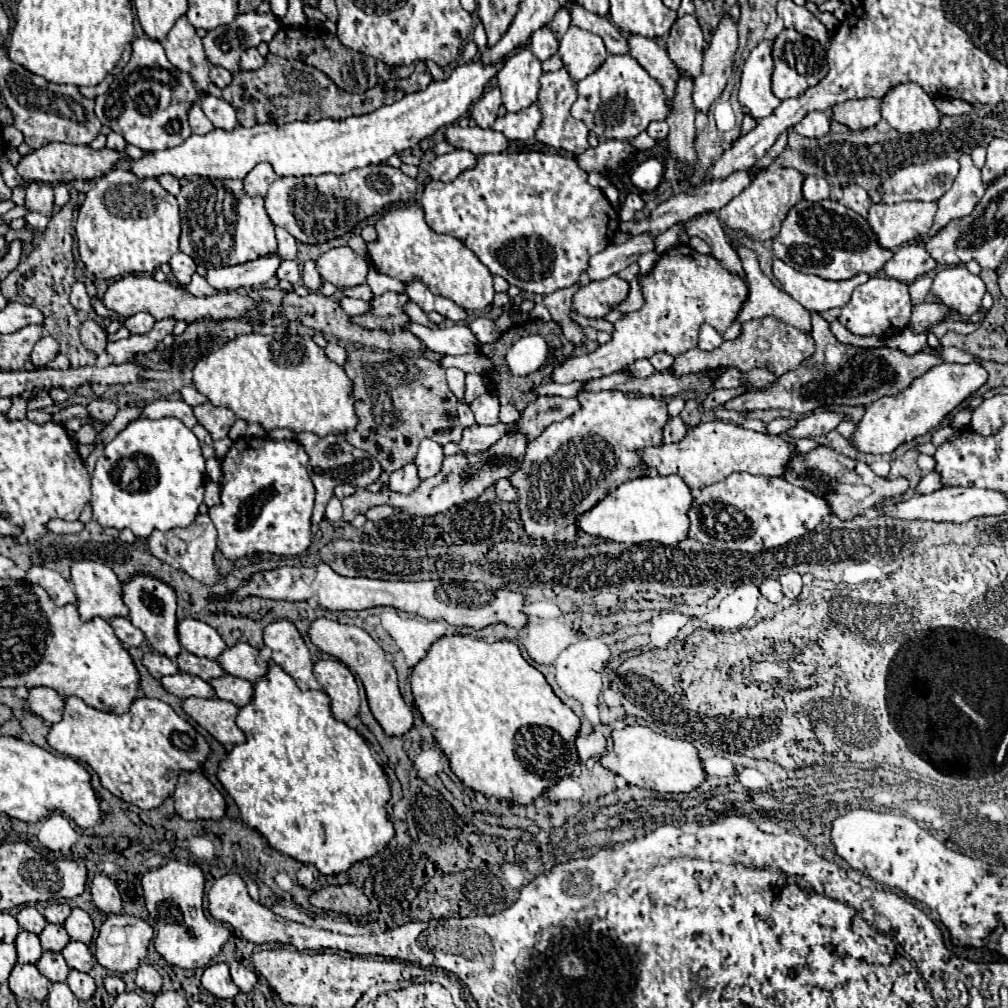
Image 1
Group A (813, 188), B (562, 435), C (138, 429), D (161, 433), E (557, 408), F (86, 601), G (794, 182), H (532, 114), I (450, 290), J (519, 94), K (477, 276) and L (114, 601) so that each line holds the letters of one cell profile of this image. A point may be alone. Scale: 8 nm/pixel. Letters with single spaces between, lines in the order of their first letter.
A
B
C D
E
F L
G
H
I K
J

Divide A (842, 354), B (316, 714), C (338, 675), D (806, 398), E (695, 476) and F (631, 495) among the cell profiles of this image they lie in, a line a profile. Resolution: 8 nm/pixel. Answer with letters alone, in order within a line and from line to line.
A D
B
C
E
F

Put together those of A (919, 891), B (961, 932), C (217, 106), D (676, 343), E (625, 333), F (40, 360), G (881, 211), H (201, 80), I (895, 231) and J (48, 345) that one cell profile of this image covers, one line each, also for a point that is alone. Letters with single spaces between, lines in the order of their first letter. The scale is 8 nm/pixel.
A B
C
D E
F J
G I
H

